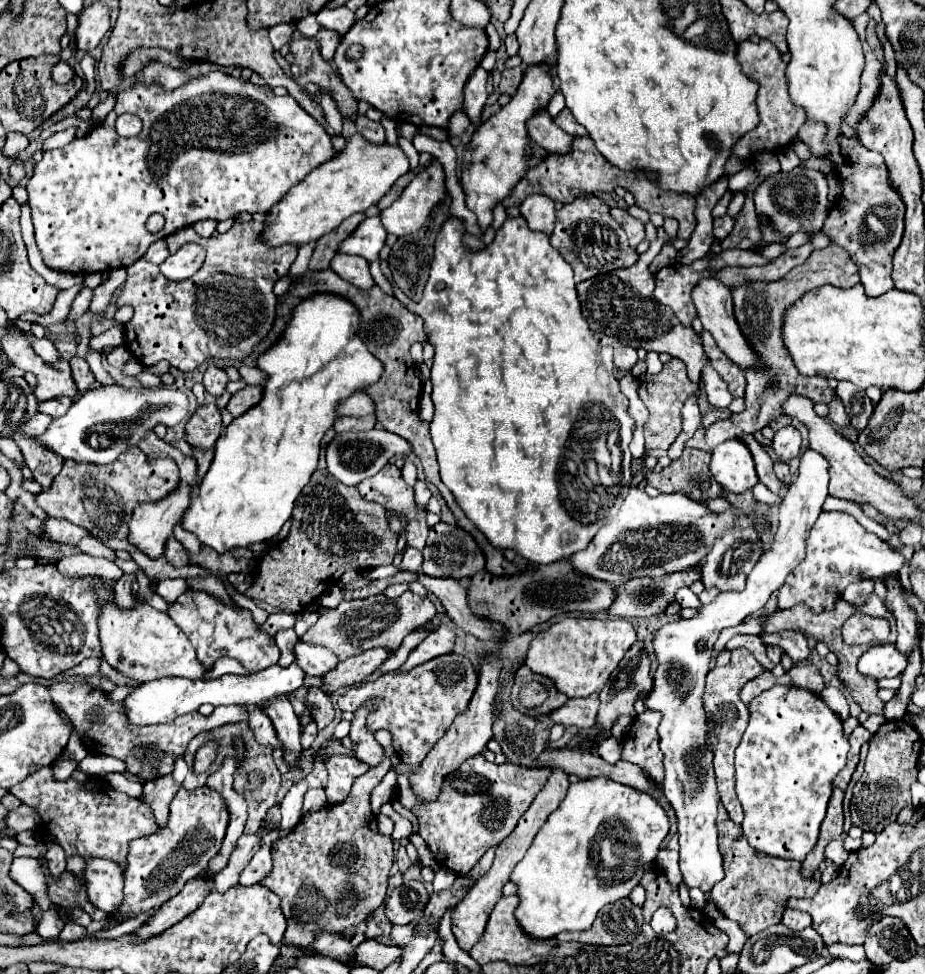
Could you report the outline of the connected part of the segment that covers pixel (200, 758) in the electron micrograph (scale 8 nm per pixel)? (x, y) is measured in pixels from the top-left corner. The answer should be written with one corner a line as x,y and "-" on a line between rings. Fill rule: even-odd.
209,741
197,751
193,765
196,773
202,773
209,768
216,757
219,747
219,743
215,741

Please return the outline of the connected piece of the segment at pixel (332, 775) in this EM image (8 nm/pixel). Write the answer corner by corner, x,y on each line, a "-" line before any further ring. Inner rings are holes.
331,755
325,759
325,765
329,771
329,783
325,787
327,803
343,803
351,791
353,781
369,769
369,765
349,755

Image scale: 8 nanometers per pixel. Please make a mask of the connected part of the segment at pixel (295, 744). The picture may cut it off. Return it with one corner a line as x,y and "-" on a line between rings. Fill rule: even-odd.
277,695
269,701
265,701
265,713
267,717
273,721
273,727
277,731
277,739
283,747
283,759
289,765
291,771
299,771
301,765
301,733
299,733
299,719
291,707
291,703
287,703
283,699
283,695

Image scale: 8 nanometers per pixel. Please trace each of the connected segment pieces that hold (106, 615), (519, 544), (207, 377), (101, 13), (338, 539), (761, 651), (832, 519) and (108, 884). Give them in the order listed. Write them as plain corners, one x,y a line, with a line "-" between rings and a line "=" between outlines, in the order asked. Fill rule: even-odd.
87,577
93,583
93,591
97,595
101,613
99,613
99,641
103,649
103,657
117,671
137,679
139,683
153,681
159,677
189,677
189,679
205,679
207,669
197,661
193,645
183,635
183,631
169,619
167,613
155,611
151,605
141,603
137,595
133,595
133,607
121,609
115,599
115,591
101,583
101,579
=
451,215
437,239
435,239
435,257
431,263
431,273
429,279
425,283
423,289
423,299
419,303
410,300
395,283
391,283
394,296
401,302
411,313
419,315
425,323
425,333
427,333
427,341
433,345
435,349
435,357
433,357
433,367
431,367
431,383
433,383
433,393
431,399
435,403
435,417
431,421
431,439
433,445
437,449
437,461
441,467
441,479
443,483
451,489
451,493
455,495
455,501
459,503
459,507
465,511
465,515
477,525
477,529
495,545
501,549
515,549
521,557
525,557
531,563
553,563
559,561
563,557
571,557
573,553
585,549
589,545
589,541
595,537
595,533
609,523
617,511
621,509
621,503
625,501
625,495
629,491
629,483
631,483
631,453
629,451
629,442
633,435
633,419
627,415
627,397
619,391
619,381
613,375
613,349
611,347
603,347
597,343
593,331
589,329
587,321
583,319
581,313
581,305
577,299
577,289
575,289
575,281
573,281
573,269
565,263
565,259
561,259
561,255
557,255
557,249
549,243
547,235
541,235
539,231
529,231
529,227
525,227
525,219
521,217
509,217
505,219
505,223
501,225
501,229
497,231
495,239
479,249
473,251
463,243
465,237
465,223
463,219
-
591,405
603,405
601,409
609,409
613,411
617,425
619,425
619,443
623,449
623,463
621,463
621,479
617,479
617,483
613,483
611,487
603,487
601,493
595,493
595,499
585,497
583,493
577,493
577,487
571,487
571,481
563,481
561,473
559,473
559,463
561,463
561,451
565,449
565,439
569,439
569,431
573,429
573,423
577,419
583,417
583,413
587,411
587,407
-
611,499
617,499
617,505
613,509
=
209,365
207,369
205,369
205,373
203,373
203,385
205,385
205,389
211,393
211,395
215,395
215,397
219,397
223,391
225,391
225,385
227,385
227,373
223,371
223,369
219,369
219,367
215,367
215,365
=
97,1
79,13
79,27
75,31
79,51
93,51
109,31
109,9
=
317,469
297,497
287,539
265,553
245,595
261,599
279,611
303,613
345,571
391,565
397,553
397,539
399,535
389,531
389,519
379,503
365,501
357,487
337,483
333,475
=
735,635
729,643
727,643
727,649
737,649
737,647
745,647
753,653
753,657
765,667
765,669
773,669
775,665
767,659
765,655
765,645
761,643
761,639
757,635
=
821,511
807,537
807,555
793,569
791,577
777,591
777,607
789,609
799,603
807,605
813,613
831,611
845,587
863,579
883,577
895,573
905,563
903,555
895,551
887,541
873,533
867,533
853,515
841,511
=
87,859
83,881
87,897
97,909
113,913
123,901
123,871
119,863
109,859

